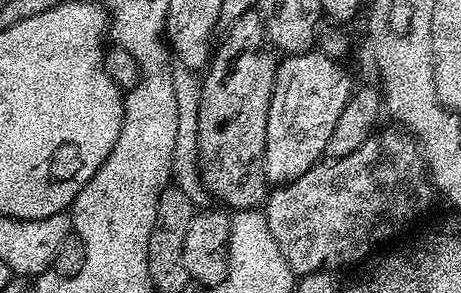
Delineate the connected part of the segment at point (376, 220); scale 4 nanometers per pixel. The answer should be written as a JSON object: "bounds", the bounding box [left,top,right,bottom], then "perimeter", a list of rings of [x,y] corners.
{"bounds":[262,129,432,276],"perimeter":[[[400,129],[392,130],[396,131],[377,130],[362,145],[358,145],[358,149],[354,149],[354,153],[350,153],[341,159],[329,158],[327,161],[321,161],[317,163],[316,166],[310,168],[306,173],[302,173],[302,177],[298,177],[293,183],[285,183],[277,186],[275,190],[269,194],[268,202],[265,203],[262,208],[264,216],[270,225],[270,233],[274,237],[274,241],[278,241],[278,249],[282,249],[282,257],[286,257],[290,269],[297,276],[313,275],[315,271],[325,269],[344,269],[347,268],[344,267],[347,263],[356,263],[359,259],[366,258],[367,255],[371,253],[372,247],[390,238],[406,223],[414,220],[427,207],[432,189],[426,176],[425,160],[420,153],[416,141],[412,139],[407,132]]]}

